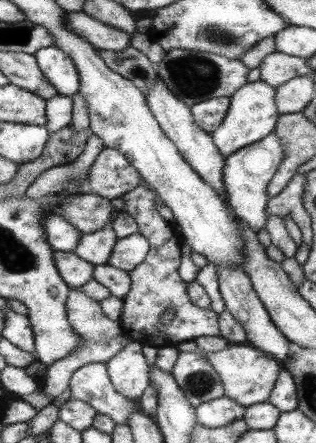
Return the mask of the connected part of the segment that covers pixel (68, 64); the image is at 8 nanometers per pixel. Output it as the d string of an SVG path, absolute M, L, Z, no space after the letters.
M48 46L38 49L33 56L44 79L56 89L58 95L71 97L78 92L80 81L76 67L64 51Z

